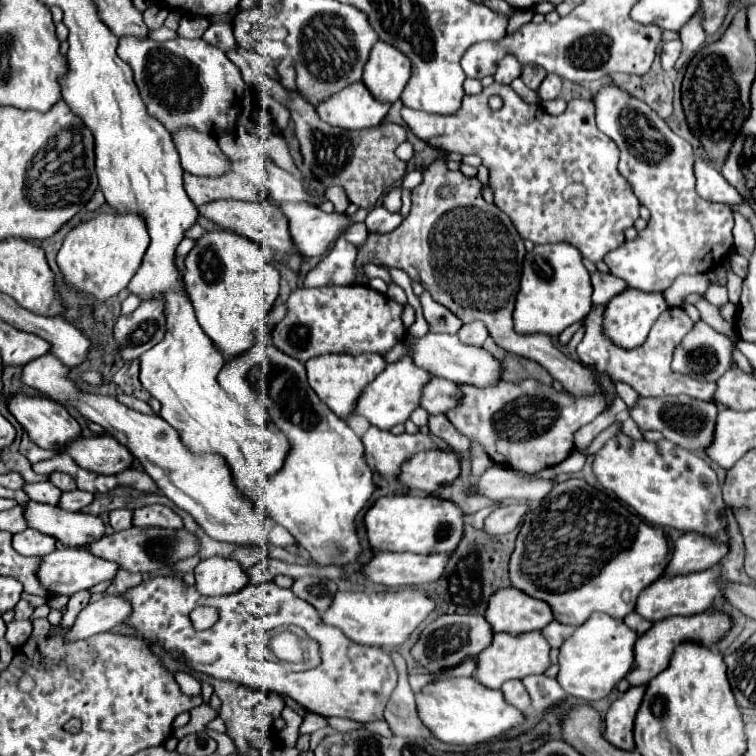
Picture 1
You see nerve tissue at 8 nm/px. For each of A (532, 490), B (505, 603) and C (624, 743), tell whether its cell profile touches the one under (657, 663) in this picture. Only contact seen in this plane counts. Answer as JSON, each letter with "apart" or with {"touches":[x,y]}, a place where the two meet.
{"A":"apart","B":"apart","C":{"touches":[638,685]}}

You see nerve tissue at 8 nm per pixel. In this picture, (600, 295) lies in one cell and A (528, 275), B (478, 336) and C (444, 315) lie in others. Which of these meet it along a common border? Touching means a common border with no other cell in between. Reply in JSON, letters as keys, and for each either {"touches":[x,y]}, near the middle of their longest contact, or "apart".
{"A":{"touches":[592,292]},"B":"apart","C":"apart"}

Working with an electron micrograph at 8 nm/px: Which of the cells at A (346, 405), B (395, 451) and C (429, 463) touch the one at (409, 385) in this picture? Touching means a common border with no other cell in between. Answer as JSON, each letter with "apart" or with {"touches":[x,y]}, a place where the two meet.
{"A":{"touches":[365,388]},"B":{"touches":[380,428]},"C":"apart"}

